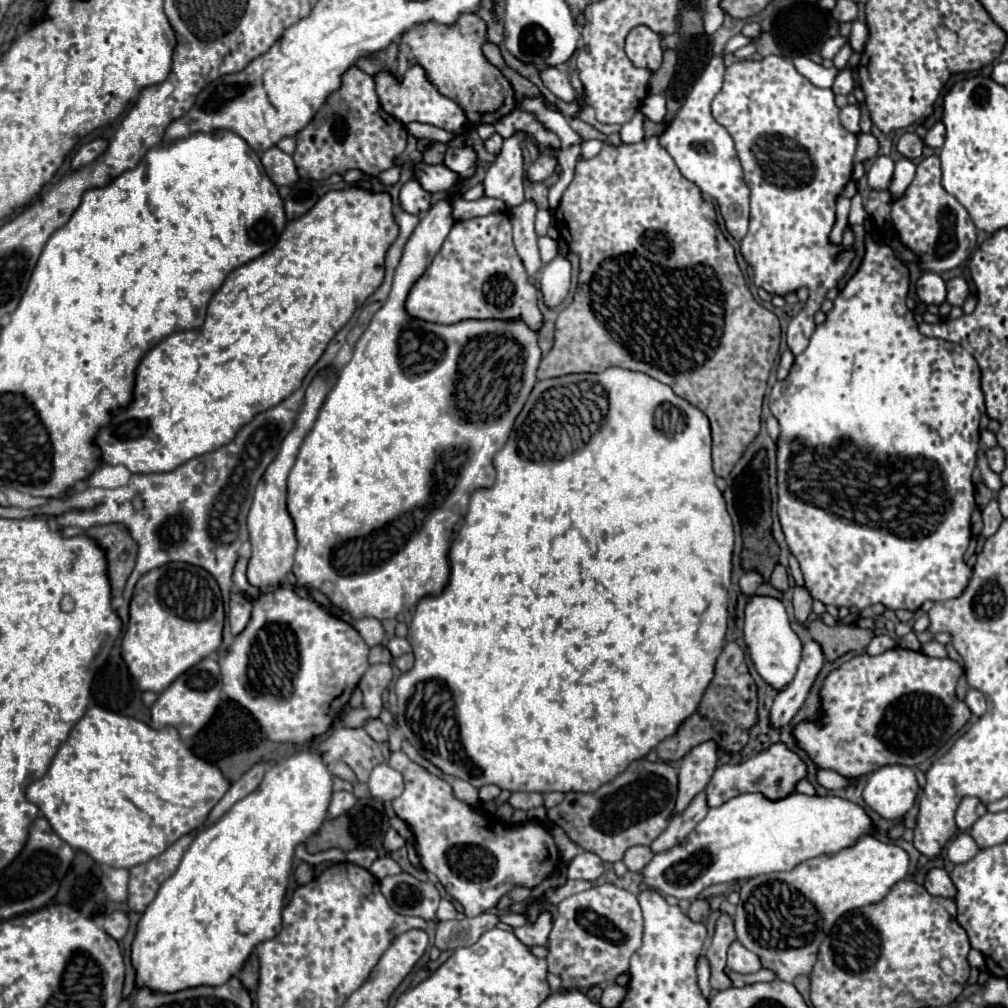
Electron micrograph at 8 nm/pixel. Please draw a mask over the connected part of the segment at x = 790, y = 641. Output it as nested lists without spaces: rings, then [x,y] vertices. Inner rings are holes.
[[[753,595],[747,603],[747,609],[745,609],[743,633],[745,633],[745,643],[749,647],[751,661],[757,669],[757,673],[761,675],[761,679],[767,685],[771,685],[773,689],[783,691],[795,677],[797,665],[801,661],[801,649],[803,649],[801,639],[791,629],[791,623],[789,623],[789,617],[787,617],[783,603],[773,599],[773,597]]]

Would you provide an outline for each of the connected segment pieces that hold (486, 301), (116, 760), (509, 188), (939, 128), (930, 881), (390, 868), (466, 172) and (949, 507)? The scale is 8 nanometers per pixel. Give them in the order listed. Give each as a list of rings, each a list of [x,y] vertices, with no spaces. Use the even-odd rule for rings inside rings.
[[[493,213],[457,221],[429,269],[413,285],[405,307],[411,317],[431,323],[521,317],[531,329],[541,329],[543,317],[537,307],[537,289],[529,283],[523,261],[515,251],[509,215]]]
[[[91,707],[71,729],[69,739],[59,747],[49,771],[41,779],[33,781],[25,795],[41,809],[53,831],[73,849],[85,851],[97,863],[129,869],[147,863],[161,855],[181,835],[199,829],[227,789],[229,781],[221,771],[195,757],[191,749],[181,743],[175,727],[155,731],[133,717]]]
[[[515,133],[513,137],[503,141],[503,149],[497,155],[495,163],[489,167],[483,179],[485,197],[495,197],[505,201],[509,207],[521,205],[523,197],[523,133]]]
[[[939,121],[939,123],[935,123],[935,125],[929,129],[929,133],[927,133],[927,137],[925,137],[925,145],[937,149],[937,147],[943,145],[943,141],[945,141],[945,125]]]
[[[931,869],[923,885],[931,895],[939,895],[939,897],[947,897],[947,899],[955,899],[955,895],[957,895],[955,885],[945,869]]]
[[[379,857],[371,867],[369,871],[377,877],[377,879],[385,879],[389,875],[397,875],[401,873],[401,867],[391,859],[391,857]]]
[[[463,147],[463,149],[455,149],[453,153],[445,155],[443,161],[451,171],[459,173],[461,179],[467,179],[473,175],[475,171],[475,151],[471,147]]]
[[[871,233],[867,237],[867,251],[865,251],[865,259],[863,259],[863,265],[861,269],[857,271],[857,275],[853,275],[853,279],[849,279],[849,283],[845,285],[845,289],[837,295],[837,299],[833,301],[833,309],[827,313],[827,321],[823,325],[819,325],[809,341],[809,347],[795,357],[795,363],[791,367],[791,373],[785,381],[777,381],[775,387],[771,389],[769,393],[769,409],[771,413],[777,417],[779,425],[781,425],[781,435],[779,435],[779,441],[777,441],[777,487],[779,487],[779,519],[781,519],[781,525],[783,525],[783,533],[785,533],[785,539],[787,539],[787,545],[789,549],[793,551],[793,555],[799,559],[799,565],[801,565],[801,571],[803,571],[803,577],[805,577],[805,587],[811,591],[811,597],[813,599],[819,599],[823,605],[835,605],[835,607],[851,607],[851,605],[857,605],[859,609],[863,607],[869,607],[869,605],[885,605],[887,609],[891,611],[897,611],[897,609],[909,609],[909,611],[915,611],[923,605],[923,601],[931,599],[931,601],[943,601],[943,599],[953,599],[953,597],[959,597],[967,583],[969,583],[969,577],[971,577],[971,567],[967,567],[967,563],[963,561],[963,555],[969,547],[969,541],[971,541],[971,513],[975,509],[975,487],[973,487],[973,481],[971,481],[971,473],[975,469],[975,463],[977,463],[977,449],[979,449],[979,417],[981,417],[981,411],[985,411],[985,403],[983,403],[983,391],[981,391],[981,383],[979,383],[979,377],[981,377],[981,371],[979,371],[979,365],[975,363],[975,359],[971,357],[971,353],[967,353],[961,345],[957,343],[949,343],[949,341],[941,341],[941,339],[931,339],[931,337],[925,337],[919,333],[917,329],[917,323],[913,319],[913,313],[907,309],[905,305],[905,299],[907,299],[907,291],[909,291],[909,271],[907,267],[895,257],[895,253],[891,251],[891,247],[887,247],[887,243],[877,235],[877,233]]]

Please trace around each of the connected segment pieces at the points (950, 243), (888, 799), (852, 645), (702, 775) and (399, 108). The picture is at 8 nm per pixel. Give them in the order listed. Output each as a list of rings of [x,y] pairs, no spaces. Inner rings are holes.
[[[931,155],[931,157],[925,157],[923,161],[917,163],[917,173],[915,173],[915,179],[911,181],[911,185],[905,189],[905,193],[893,201],[891,205],[891,221],[893,221],[893,227],[901,239],[901,243],[911,249],[919,261],[917,265],[923,269],[923,271],[931,271],[931,273],[943,273],[943,271],[949,271],[949,269],[955,269],[959,267],[967,257],[969,253],[975,249],[975,239],[977,239],[977,229],[967,213],[967,209],[953,197],[949,195],[943,185],[941,185],[941,163],[939,163],[939,157],[937,155]]]
[[[885,765],[869,775],[863,801],[883,819],[901,819],[915,803],[919,785],[911,767]]]
[[[821,619],[811,621],[807,629],[809,629],[811,639],[821,645],[827,661],[835,661],[837,657],[841,657],[849,651],[863,653],[875,635],[873,629],[863,629],[857,625],[827,627]]]
[[[705,741],[693,747],[683,759],[679,767],[679,795],[673,815],[679,815],[689,801],[707,787],[713,771],[717,767],[717,743]]]
[[[419,65],[409,67],[401,83],[389,73],[377,73],[375,87],[377,87],[381,107],[389,115],[395,115],[395,119],[399,119],[401,123],[417,121],[417,123],[429,123],[433,127],[461,127],[465,123],[463,109],[455,101],[451,101],[449,97],[441,95],[437,91],[437,87],[427,79],[423,67],[419,67]]]

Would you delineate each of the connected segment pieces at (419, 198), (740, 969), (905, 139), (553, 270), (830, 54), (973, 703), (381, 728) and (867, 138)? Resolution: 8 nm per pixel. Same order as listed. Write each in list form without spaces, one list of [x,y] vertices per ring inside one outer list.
[[[413,177],[399,191],[399,203],[407,213],[423,215],[431,207],[431,193],[421,187],[421,183]]]
[[[735,941],[727,951],[727,967],[737,973],[757,973],[761,969],[761,963],[755,953],[751,953],[739,941]]]
[[[905,133],[905,135],[899,137],[897,151],[901,155],[905,155],[907,159],[917,161],[923,155],[923,141],[921,141],[921,137],[917,133]]]
[[[557,253],[551,259],[539,279],[539,289],[543,291],[543,299],[549,307],[557,307],[569,291],[571,285],[571,261],[565,253]]]
[[[837,35],[837,37],[833,37],[833,39],[829,39],[825,45],[823,45],[823,49],[821,49],[821,57],[823,59],[833,59],[835,55],[837,55],[837,51],[843,47],[847,43],[847,39],[845,37],[841,37],[841,35]]]
[[[969,689],[967,697],[965,697],[965,703],[967,703],[967,707],[971,709],[971,713],[973,713],[973,715],[977,715],[977,717],[981,717],[981,715],[985,713],[985,709],[987,709],[983,693],[981,693],[981,691],[977,691],[977,689]]]
[[[369,721],[367,725],[365,725],[365,731],[377,741],[377,743],[385,743],[385,739],[387,739],[387,729],[385,729],[385,725],[381,723],[381,721]]]
[[[859,133],[857,135],[857,151],[855,151],[855,161],[863,163],[865,159],[871,159],[877,155],[879,141],[873,137],[873,133]]]

